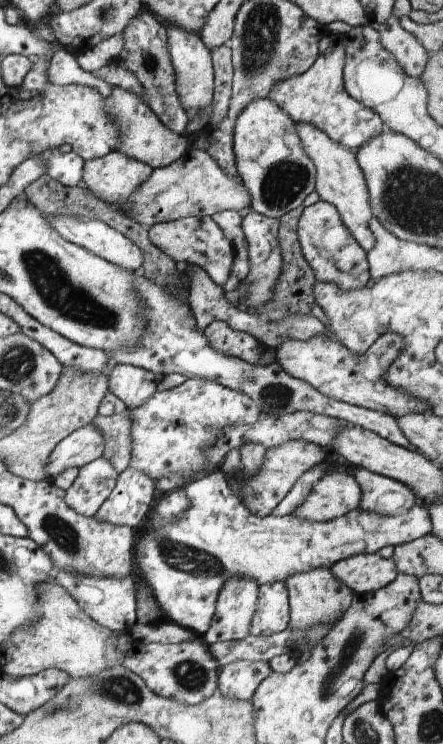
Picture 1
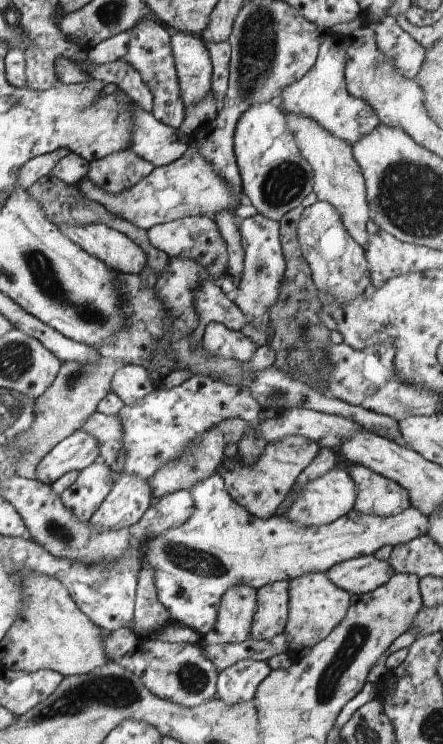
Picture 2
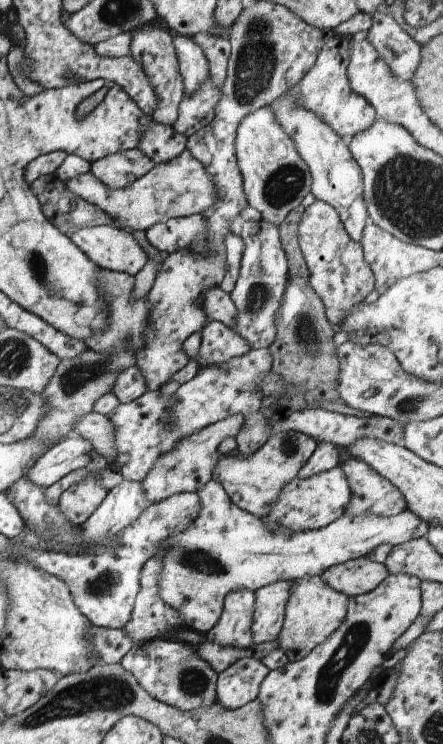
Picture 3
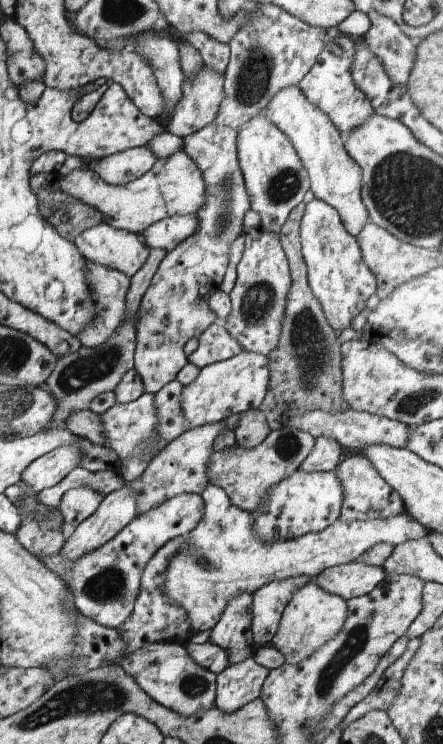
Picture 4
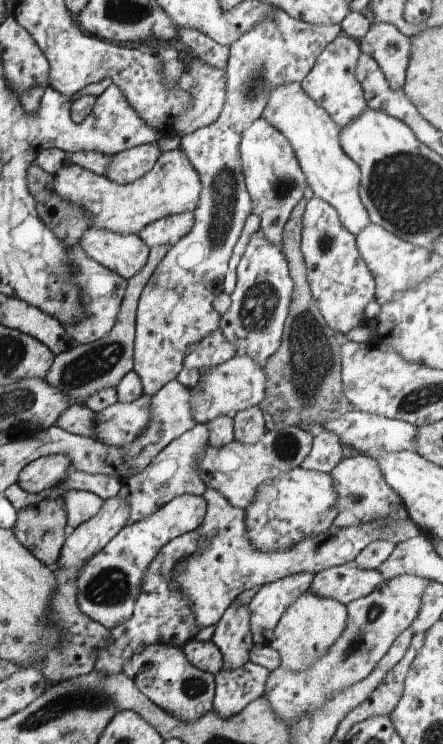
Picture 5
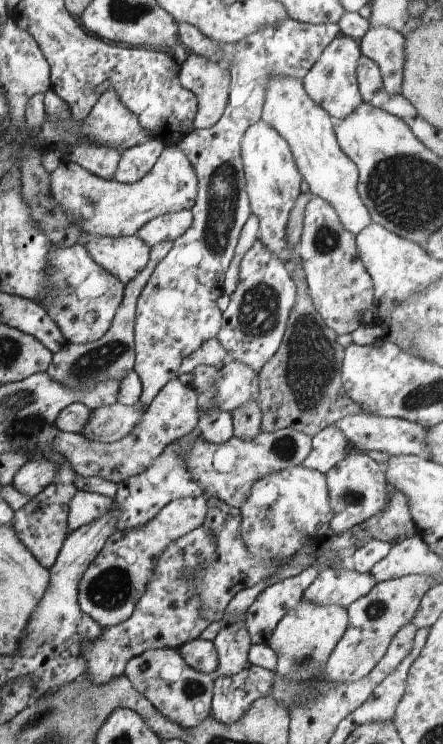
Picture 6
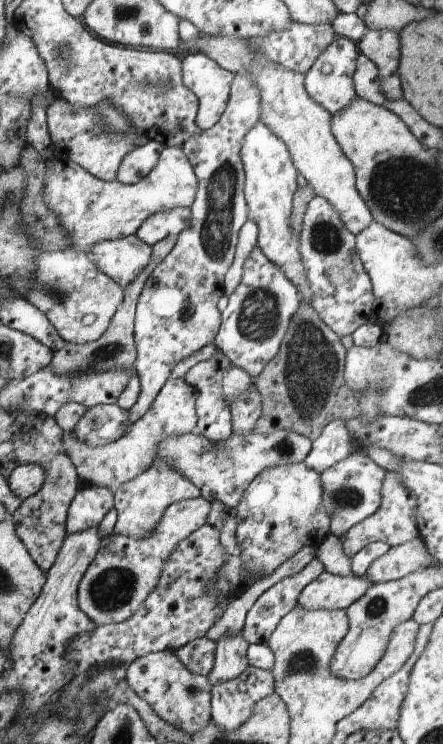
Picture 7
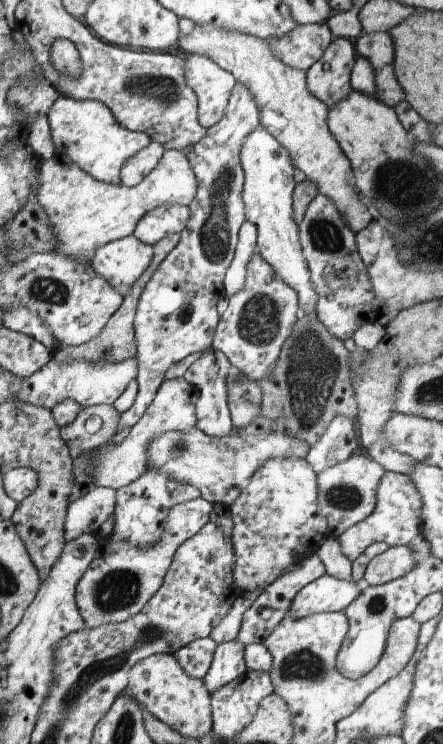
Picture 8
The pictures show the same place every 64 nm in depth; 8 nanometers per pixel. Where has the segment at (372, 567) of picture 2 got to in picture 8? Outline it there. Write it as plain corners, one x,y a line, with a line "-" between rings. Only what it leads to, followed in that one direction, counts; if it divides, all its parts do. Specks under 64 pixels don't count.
328,574
322,575
314,582
307,584
290,603
287,615
295,619
303,619
313,614
343,611
363,590
364,584
354,580
340,580

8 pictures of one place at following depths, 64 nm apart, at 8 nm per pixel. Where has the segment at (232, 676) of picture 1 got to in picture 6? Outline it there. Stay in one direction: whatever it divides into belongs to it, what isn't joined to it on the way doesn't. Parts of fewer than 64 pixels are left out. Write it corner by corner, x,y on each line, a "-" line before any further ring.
248,664
234,676
214,677
212,717
228,726
238,722
255,700
271,694
275,674

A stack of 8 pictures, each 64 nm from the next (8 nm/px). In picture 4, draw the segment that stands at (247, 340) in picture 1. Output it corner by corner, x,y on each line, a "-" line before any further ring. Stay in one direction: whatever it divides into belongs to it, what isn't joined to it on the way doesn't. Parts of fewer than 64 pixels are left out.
217,321
211,324
196,344
196,350
187,356
188,363
198,368
225,361
234,355
241,353
243,348
238,341
230,336
230,333

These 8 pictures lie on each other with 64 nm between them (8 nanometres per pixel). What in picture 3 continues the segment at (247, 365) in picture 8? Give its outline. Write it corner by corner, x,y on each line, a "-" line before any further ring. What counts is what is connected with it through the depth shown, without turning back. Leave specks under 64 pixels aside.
264,219
245,221
239,240
244,250
239,258
239,277
229,294
238,311
231,329
247,342
250,349
268,349
276,338
276,311
280,308
280,300
289,281
287,256
278,227

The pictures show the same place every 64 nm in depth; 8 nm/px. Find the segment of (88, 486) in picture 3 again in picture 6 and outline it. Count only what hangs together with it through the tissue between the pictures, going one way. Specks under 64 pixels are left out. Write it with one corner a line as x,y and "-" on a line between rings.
79,490
68,505
67,528
70,532
100,519
111,510
114,499
103,494

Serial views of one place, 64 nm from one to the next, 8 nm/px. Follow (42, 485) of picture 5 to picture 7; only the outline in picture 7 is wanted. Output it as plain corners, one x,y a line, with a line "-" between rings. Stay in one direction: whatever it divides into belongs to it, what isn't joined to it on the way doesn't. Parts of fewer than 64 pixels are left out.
28,463
16,465
7,478
12,493
20,500
35,495
44,482
45,472
41,466

